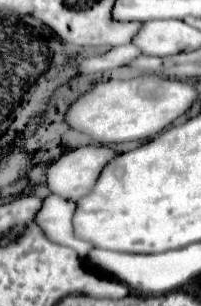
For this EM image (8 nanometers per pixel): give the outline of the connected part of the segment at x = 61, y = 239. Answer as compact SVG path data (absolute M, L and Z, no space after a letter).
M49 195L43 203L43 209L37 213L37 225L47 233L47 237L59 245L67 245L77 249L79 253L87 253L91 247L91 243L79 239L73 233L73 213L75 213L77 203L63 199L59 195Z

